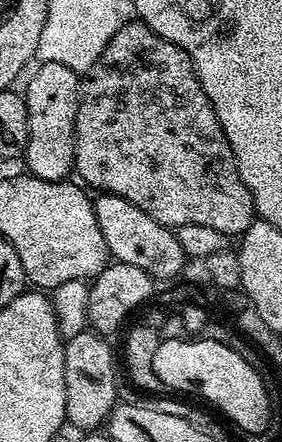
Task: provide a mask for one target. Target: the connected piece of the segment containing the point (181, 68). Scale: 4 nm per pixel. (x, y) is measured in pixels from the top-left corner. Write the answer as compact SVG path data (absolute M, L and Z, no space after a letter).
M139 20L130 21L122 28L118 28L118 32L114 32L110 44L102 52L100 61L88 71L83 79L80 87L80 103L76 113L76 165L74 170L77 175L80 173L79 181L85 187L93 191L96 189L96 192L122 196L122 200L130 200L130 204L146 212L146 216L158 220L158 224L169 228L186 224L202 224L202 228L218 228L218 232L223 234L241 236L257 217L256 205L252 202L250 192L236 167L234 152L222 132L222 124L218 124L218 116L198 80L190 56L182 52L182 48L170 44L170 40L155 34L145 22Z

